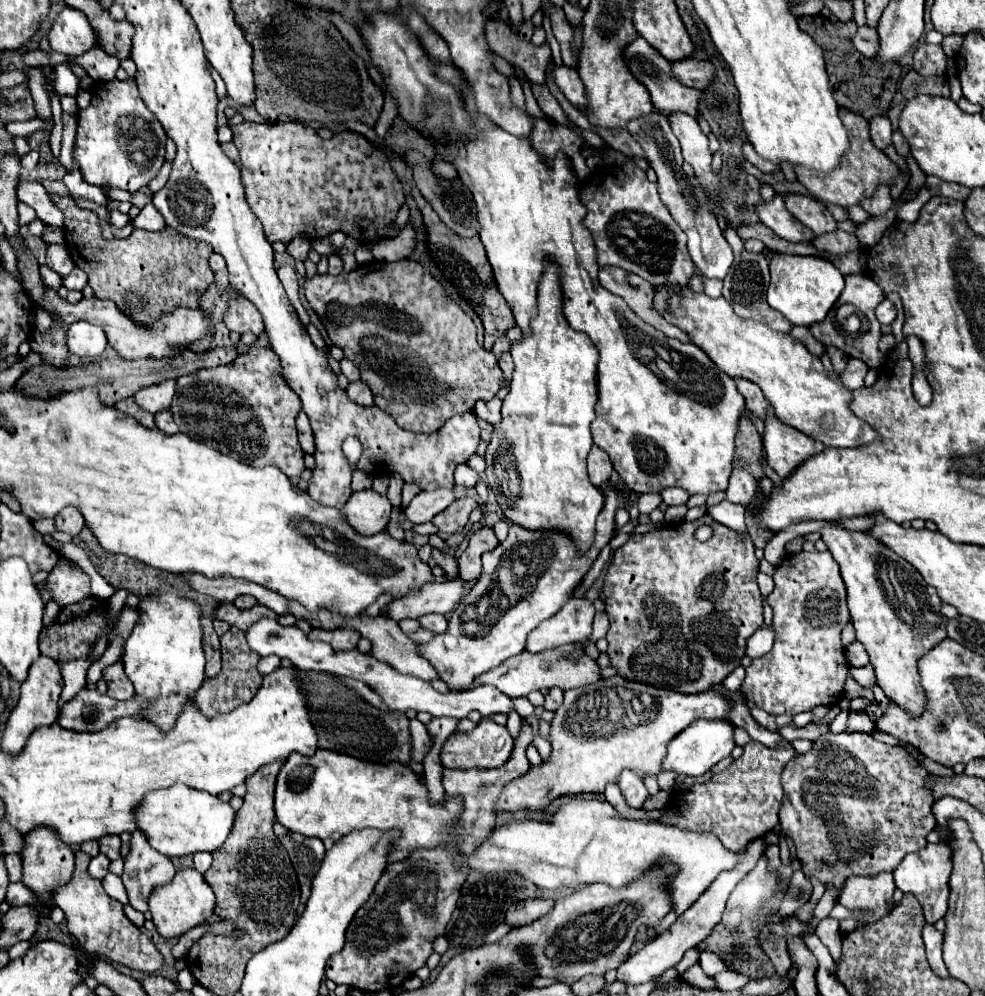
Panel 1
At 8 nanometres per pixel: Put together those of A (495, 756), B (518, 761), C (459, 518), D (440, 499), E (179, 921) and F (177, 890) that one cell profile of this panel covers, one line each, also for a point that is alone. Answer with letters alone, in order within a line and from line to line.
A
B
C
D
E F

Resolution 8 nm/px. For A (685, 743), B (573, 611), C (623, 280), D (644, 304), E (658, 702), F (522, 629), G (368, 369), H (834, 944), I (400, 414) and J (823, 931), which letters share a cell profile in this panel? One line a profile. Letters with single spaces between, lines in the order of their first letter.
A
B
C D
E
F
G I
H J

